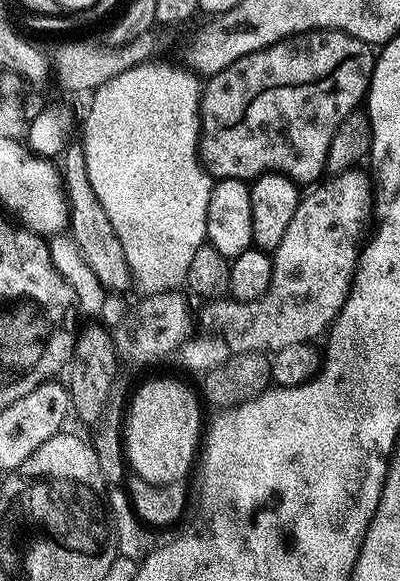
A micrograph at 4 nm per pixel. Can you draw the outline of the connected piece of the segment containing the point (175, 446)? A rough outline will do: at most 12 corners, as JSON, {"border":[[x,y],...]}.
{"border":[[148,380],[122,420],[127,467],[179,484],[202,444],[197,400]]}

